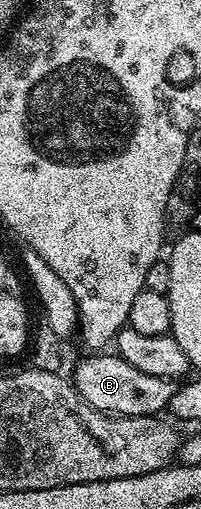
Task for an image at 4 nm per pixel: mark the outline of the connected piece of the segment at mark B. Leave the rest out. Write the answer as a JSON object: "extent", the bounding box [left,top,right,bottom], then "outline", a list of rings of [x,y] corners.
{"extent":[74,353,177,417],"outline":[[[92,353],[87,357],[89,359],[82,360],[76,367],[74,386],[76,392],[94,409],[106,411],[109,415],[153,417],[168,411],[168,402],[170,397],[174,397],[177,388],[173,380],[142,373],[142,369],[134,369],[134,365],[115,353]]]}

